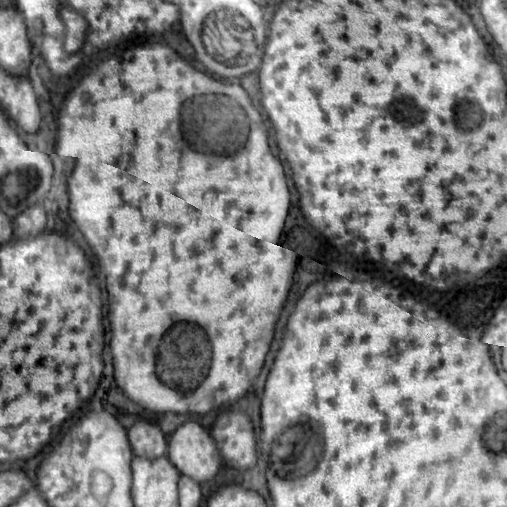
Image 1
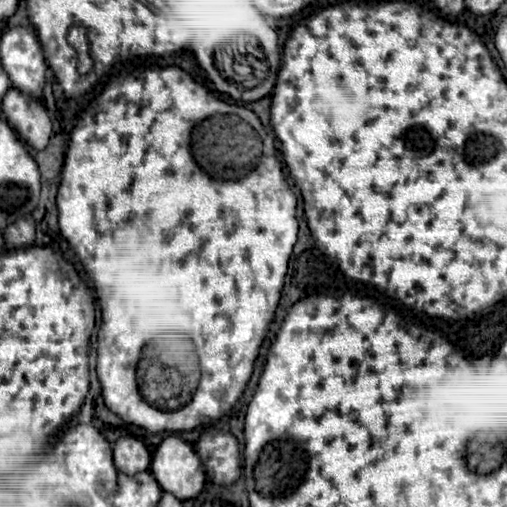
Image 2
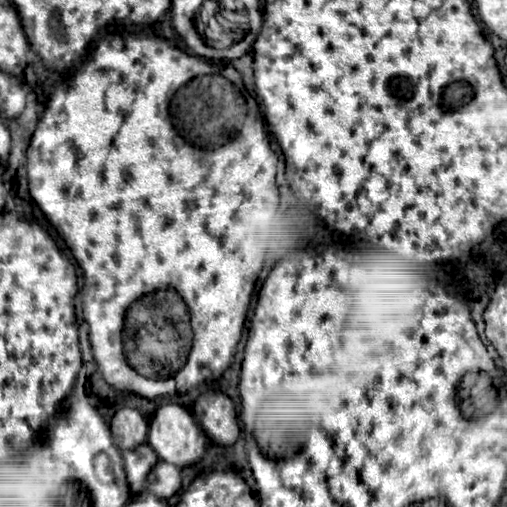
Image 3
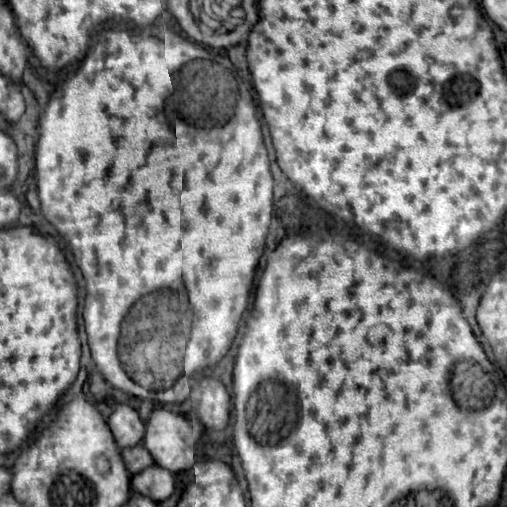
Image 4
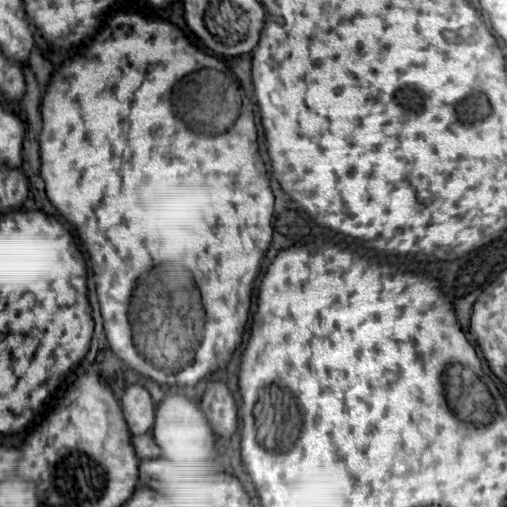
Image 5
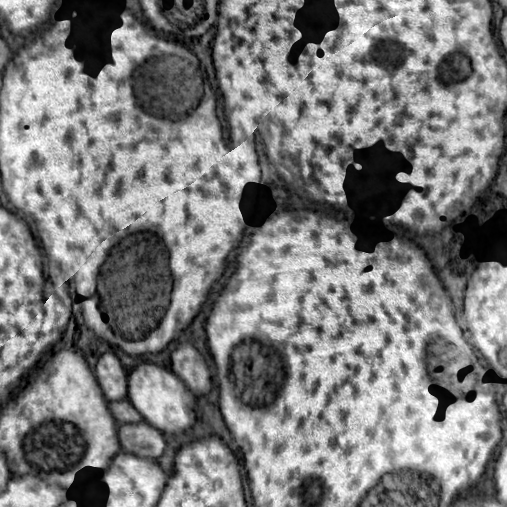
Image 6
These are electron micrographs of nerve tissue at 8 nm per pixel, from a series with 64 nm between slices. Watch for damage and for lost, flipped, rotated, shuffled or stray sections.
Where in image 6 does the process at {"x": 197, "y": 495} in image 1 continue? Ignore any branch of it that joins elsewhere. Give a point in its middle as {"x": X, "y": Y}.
{"x": 144, "y": 441}

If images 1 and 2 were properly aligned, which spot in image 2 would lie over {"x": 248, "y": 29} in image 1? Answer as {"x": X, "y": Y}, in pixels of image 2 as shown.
{"x": 263, "y": 59}

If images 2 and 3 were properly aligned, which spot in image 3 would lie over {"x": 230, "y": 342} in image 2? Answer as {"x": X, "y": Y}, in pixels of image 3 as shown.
{"x": 218, "y": 306}

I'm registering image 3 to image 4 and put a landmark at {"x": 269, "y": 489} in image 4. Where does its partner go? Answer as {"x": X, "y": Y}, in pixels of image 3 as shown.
{"x": 279, "y": 500}

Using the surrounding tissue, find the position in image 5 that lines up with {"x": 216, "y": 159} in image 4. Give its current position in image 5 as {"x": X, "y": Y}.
{"x": 216, "y": 174}

